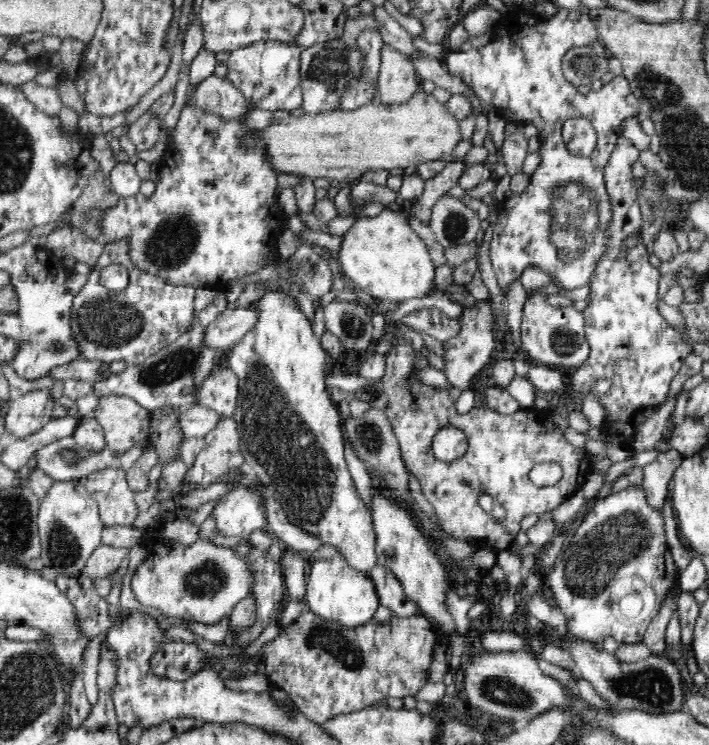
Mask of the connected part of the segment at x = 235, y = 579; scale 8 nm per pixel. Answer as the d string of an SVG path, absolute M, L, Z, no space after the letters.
M161 535L162 544L170 544L173 552L154 558L151 550L132 574L130 586L136 600L157 618L171 622L174 618L216 624L230 615L232 609L249 591L249 567L232 547L222 547L210 539L198 539L191 545L181 545Z

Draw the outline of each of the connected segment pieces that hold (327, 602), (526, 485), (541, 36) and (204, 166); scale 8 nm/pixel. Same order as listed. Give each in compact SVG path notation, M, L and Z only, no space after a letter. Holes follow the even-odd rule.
M342 556L310 562L306 596L308 610L322 619L336 621L345 627L359 627L373 621L379 598L372 579L367 573L357 571Z
M404 338L400 344L396 344L386 354L386 374L374 384L374 390L384 394L388 398L388 406L384 408L384 414L392 426L395 438L398 438L399 447L402 448L402 458L406 462L406 468L416 476L416 480L422 486L422 492L426 500L432 505L434 514L438 519L439 526L458 540L473 539L479 544L480 550L486 549L493 553L509 551L514 544L520 522L528 514L540 515L543 512L557 509L568 498L572 497L577 490L582 488L587 477L594 469L591 468L590 455L587 451L580 451L564 437L563 431L554 424L551 410L520 410L514 414L504 415L492 408L474 408L466 414L459 414L456 410L457 400L451 398L447 390L428 386L418 378L416 370L416 356L418 352L412 348L409 338ZM448 426L460 428L467 437L468 450L458 460L444 461L436 458L432 442L434 436ZM544 462L554 462L562 467L560 481L550 486L536 486L528 477L528 472ZM480 494L487 494L494 499L494 502L506 509L506 516L503 521L497 521L491 514L486 513L479 504Z
M520 8L519 13L520 16L518 16L517 26L511 26L510 22L505 24L503 20L493 28L493 38L487 45L479 49L472 48L466 52L461 50L453 50L450 52L450 54L448 54L448 57L444 59L444 66L448 71L450 71L450 73L460 77L460 79L462 79L462 81L464 81L468 87L472 87L472 94L475 94L482 104L492 104L496 110L496 114L499 114L503 119L507 120L508 123L513 123L516 125L524 123L534 124L534 126L536 126L537 130L539 131L537 136L540 142L539 151L542 162L534 174L530 175L530 184L526 187L526 190L521 192L519 195L512 193L512 197L510 197L505 202L504 210L498 214L497 222L493 228L494 236L492 236L490 241L489 257L497 276L497 282L500 288L502 288L502 292L506 294L506 288L508 288L508 286L510 286L514 280L518 280L518 278L520 278L520 274L522 274L522 270L524 270L526 266L530 266L530 264L532 264L532 266L536 266L536 268L540 268L540 270L544 270L544 272L548 272L548 274L550 274L550 278L552 278L556 284L562 286L562 288L568 290L572 290L573 288L582 288L584 284L588 284L591 280L597 265L597 260L601 257L601 253L605 251L607 240L606 229L609 227L609 223L612 220L612 209L609 206L609 194L607 193L607 188L605 187L605 180L603 175L604 170L607 161L611 156L611 152L616 146L616 140L618 140L618 136L620 134L620 124L622 124L622 121L625 118L630 116L638 116L638 114L640 114L640 101L634 96L634 93L632 93L628 79L626 79L623 74L614 77L603 87L603 89L598 94L592 90L585 95L579 93L576 87L571 82L567 82L565 79L561 62L563 56L566 54L566 51L570 50L571 48L586 45L591 46L594 41L599 40L596 26L592 23L592 20L590 20L589 14L582 14L582 12L576 10L560 8L558 13L553 18L546 20L540 19L536 14L527 12L526 10ZM580 117L590 120L591 124L593 125L593 129L597 132L597 145L595 146L594 152L592 152L592 154L590 154L588 157L581 157L580 155L572 154L567 149L561 133L565 120ZM522 222L534 222L532 226L536 226L536 228L498 228L498 226L520 226Z
M202 46L191 63L189 85L187 87L188 98L185 101L178 124L176 124L176 128L174 128L171 136L172 142L170 144L172 144L172 148L170 148L170 160L172 160L172 164L164 164L162 168L159 168L160 175L154 193L150 198L146 198L146 196L139 192L134 196L119 197L113 207L103 212L99 225L101 228L101 242L104 244L125 242L127 255L141 271L164 279L166 284L188 286L194 289L210 288L210 290L219 291L224 290L228 286L228 280L238 280L238 278L244 278L248 274L254 274L254 272L258 272L260 268L264 268L270 262L270 258L274 254L277 254L277 252L274 252L274 250L277 250L276 236L283 231L284 222L288 219L288 215L282 211L282 207L278 203L278 197L274 196L274 194L277 194L276 177L279 175L279 172L275 169L275 164L270 159L270 150L266 148L266 141L262 140L262 132L259 132L258 129L253 130L250 127L246 127L246 125L242 125L242 122L224 120L214 113L210 114L210 112L200 109L194 103L194 92L198 90L199 84L206 80L208 76L214 75L214 68L216 68L217 63L215 53L206 51L204 46Z

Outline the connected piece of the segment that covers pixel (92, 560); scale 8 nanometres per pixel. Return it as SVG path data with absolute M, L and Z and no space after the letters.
M100 544L90 558L86 560L86 566L82 568L82 574L94 578L111 578L114 576L116 570L120 568L120 562L127 556L129 549L125 548L112 548Z

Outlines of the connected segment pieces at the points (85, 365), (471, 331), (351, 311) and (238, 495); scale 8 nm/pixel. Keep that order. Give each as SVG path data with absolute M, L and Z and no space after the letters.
M80 357L75 362L64 367L57 367L50 375L54 379L65 381L66 379L83 379L92 384L97 380L104 380L111 376L109 363L98 360L85 360Z
M474 300L474 306L463 306L462 313L458 318L460 321L460 334L442 342L445 354L444 362L446 368L444 373L452 386L462 392L472 390L472 379L489 362L491 352L494 350L494 336L492 325L495 316L490 300Z
M334 299L323 308L325 328L338 337L341 346L365 351L372 336L371 311L360 301L346 302Z
M236 486L231 488L228 494L224 494L214 506L211 517L216 523L217 532L222 536L234 536L234 538L244 538L249 536L254 530L261 530L268 527L264 514L264 495L255 488L245 488Z

